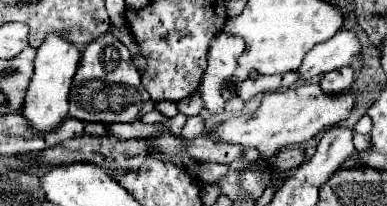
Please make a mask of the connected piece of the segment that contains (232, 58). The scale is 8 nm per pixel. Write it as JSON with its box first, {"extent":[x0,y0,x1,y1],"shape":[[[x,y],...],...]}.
{"extent":[200,33,244,115],"shape":[[[218,33],[210,41],[208,51],[208,69],[200,83],[200,93],[204,99],[206,109],[212,115],[224,113],[224,97],[222,97],[222,85],[226,85],[236,69],[236,55],[244,51],[244,41],[240,37],[228,37],[224,33]]]}

